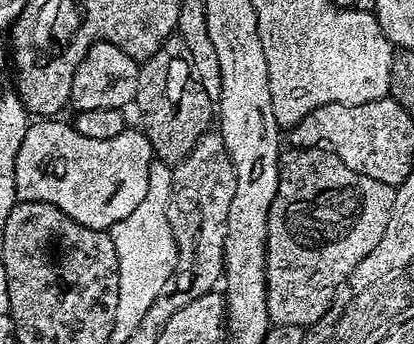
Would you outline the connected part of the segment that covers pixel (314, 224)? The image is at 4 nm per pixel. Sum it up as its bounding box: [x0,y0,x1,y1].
[268,148,396,328]

